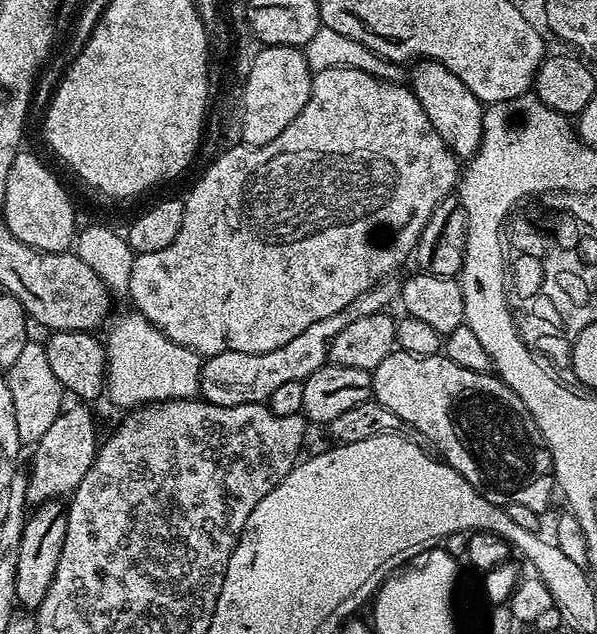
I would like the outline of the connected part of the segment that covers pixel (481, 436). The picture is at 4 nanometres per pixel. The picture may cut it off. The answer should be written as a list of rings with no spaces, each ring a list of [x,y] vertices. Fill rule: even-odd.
[[[399,350],[382,358],[382,362],[378,362],[371,374],[375,400],[386,406],[386,410],[398,414],[400,421],[409,429],[417,428],[441,452],[437,453],[444,463],[458,470],[458,474],[462,474],[462,478],[466,478],[470,486],[477,488],[493,504],[504,506],[511,500],[513,504],[526,506],[526,510],[544,514],[548,508],[548,499],[552,496],[552,488],[554,492],[556,484],[556,473],[552,471],[552,455],[522,398],[510,391],[499,376],[466,370],[450,362],[450,358],[443,354],[418,358]]]

